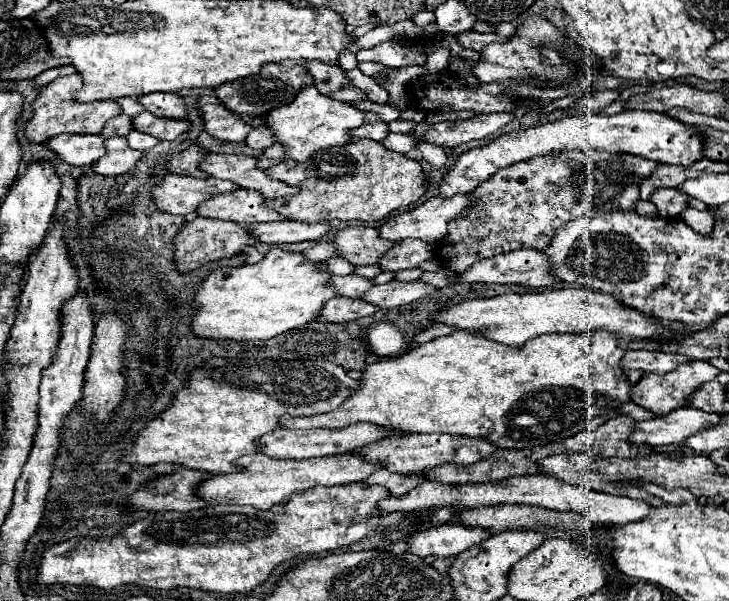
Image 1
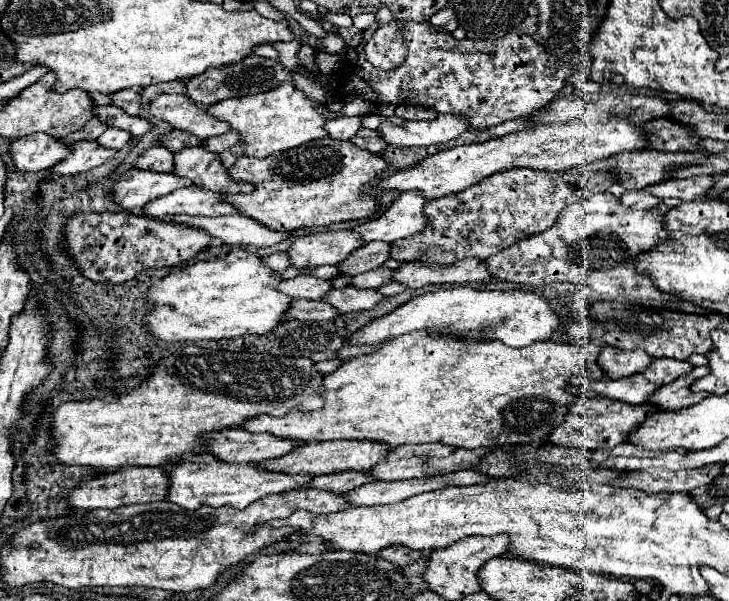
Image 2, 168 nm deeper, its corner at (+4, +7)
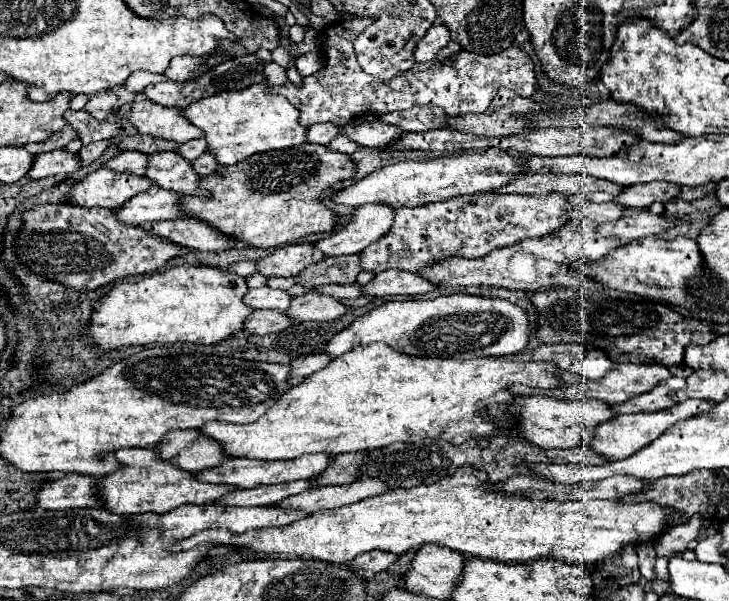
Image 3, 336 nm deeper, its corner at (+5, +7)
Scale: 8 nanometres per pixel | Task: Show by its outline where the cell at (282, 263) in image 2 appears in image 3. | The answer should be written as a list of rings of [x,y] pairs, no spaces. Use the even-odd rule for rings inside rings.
[[[236,262],[236,264],[232,264],[232,266],[228,268],[228,272],[246,278],[246,276],[254,274],[254,262]]]

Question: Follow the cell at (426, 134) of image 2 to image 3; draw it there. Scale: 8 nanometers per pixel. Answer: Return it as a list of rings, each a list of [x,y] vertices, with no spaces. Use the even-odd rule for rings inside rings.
[[[374,120],[374,122],[362,122],[358,126],[344,124],[344,126],[340,126],[340,134],[350,138],[352,142],[356,142],[358,146],[384,148],[386,144],[390,144],[390,140],[398,140],[398,136],[402,136],[402,130],[392,124]]]

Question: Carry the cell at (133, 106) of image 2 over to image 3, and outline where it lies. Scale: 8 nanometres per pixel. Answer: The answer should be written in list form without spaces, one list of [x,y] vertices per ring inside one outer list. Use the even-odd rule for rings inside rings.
[[[114,92],[94,94],[94,96],[90,96],[90,100],[84,106],[84,110],[88,114],[92,114],[96,120],[110,120],[114,116],[114,108],[116,108],[116,94]]]

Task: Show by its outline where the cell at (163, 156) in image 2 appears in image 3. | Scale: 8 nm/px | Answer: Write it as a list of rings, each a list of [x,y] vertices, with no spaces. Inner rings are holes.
[[[120,152],[114,158],[110,158],[108,162],[104,162],[106,168],[114,170],[114,172],[124,172],[124,174],[136,174],[136,176],[144,176],[144,168],[146,168],[146,154],[142,152]]]

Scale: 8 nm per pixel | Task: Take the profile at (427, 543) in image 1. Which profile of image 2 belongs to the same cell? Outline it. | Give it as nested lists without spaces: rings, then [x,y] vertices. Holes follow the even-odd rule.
[[[389,546],[389,548],[383,548],[379,552],[379,556],[393,562],[395,566],[407,566],[413,560],[417,560],[419,556],[423,556],[423,552],[415,552],[415,550],[407,548],[407,546]]]

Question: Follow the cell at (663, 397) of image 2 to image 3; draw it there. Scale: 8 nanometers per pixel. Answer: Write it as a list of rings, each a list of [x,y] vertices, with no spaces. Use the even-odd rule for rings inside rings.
[[[656,386],[652,392],[634,396],[622,404],[612,404],[610,408],[614,414],[636,414],[636,412],[658,412],[670,406],[674,406],[674,400],[662,392],[662,386]]]

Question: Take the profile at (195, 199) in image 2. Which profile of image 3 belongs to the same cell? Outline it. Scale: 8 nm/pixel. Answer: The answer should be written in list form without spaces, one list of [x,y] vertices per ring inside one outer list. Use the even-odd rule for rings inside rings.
[[[152,186],[150,190],[134,196],[132,200],[116,208],[114,214],[118,222],[128,226],[140,226],[144,222],[158,222],[158,220],[174,220],[182,214],[178,198],[180,196],[174,196],[162,188]]]

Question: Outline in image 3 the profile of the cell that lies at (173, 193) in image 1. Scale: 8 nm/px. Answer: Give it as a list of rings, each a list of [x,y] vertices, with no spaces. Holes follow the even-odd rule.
[[[100,168],[74,184],[66,194],[66,202],[82,208],[98,206],[114,210],[148,188],[152,188],[152,184],[144,176],[126,176],[110,172],[108,168]]]

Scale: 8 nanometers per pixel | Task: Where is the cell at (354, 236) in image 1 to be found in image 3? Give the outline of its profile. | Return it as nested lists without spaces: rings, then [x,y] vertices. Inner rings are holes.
[[[288,244],[278,248],[274,254],[256,260],[256,270],[266,278],[272,276],[298,276],[306,264],[322,260],[320,252],[314,252],[312,244]]]

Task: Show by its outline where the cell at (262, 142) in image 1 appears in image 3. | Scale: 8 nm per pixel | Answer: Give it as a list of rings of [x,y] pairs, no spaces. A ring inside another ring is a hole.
[[[200,138],[200,140],[192,140],[192,142],[186,142],[186,144],[180,144],[180,146],[176,148],[176,154],[180,152],[184,160],[194,162],[200,154],[204,154],[204,148],[206,148],[206,142]]]

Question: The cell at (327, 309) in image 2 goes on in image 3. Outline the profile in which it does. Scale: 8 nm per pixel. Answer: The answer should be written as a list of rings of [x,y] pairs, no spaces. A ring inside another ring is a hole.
[[[254,310],[246,320],[244,320],[244,332],[248,334],[258,334],[266,336],[272,332],[280,332],[288,326],[292,326],[292,320],[286,320],[280,310]]]

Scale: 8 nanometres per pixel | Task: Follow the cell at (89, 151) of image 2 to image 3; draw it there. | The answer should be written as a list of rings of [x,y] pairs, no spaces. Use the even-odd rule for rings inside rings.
[[[52,150],[44,154],[34,154],[32,168],[28,170],[28,178],[40,180],[56,174],[72,174],[80,168],[78,164],[78,154],[70,154],[64,150]]]

